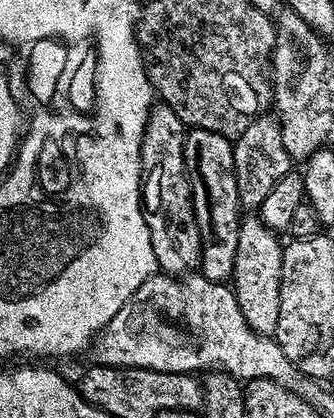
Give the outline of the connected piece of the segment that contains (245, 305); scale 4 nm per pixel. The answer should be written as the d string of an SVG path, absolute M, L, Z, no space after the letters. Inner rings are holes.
M257 215L242 218L237 235L237 255L233 259L230 284L235 291L237 307L245 315L245 323L258 333L273 335L277 331L277 315L281 315L281 267L284 242Z

